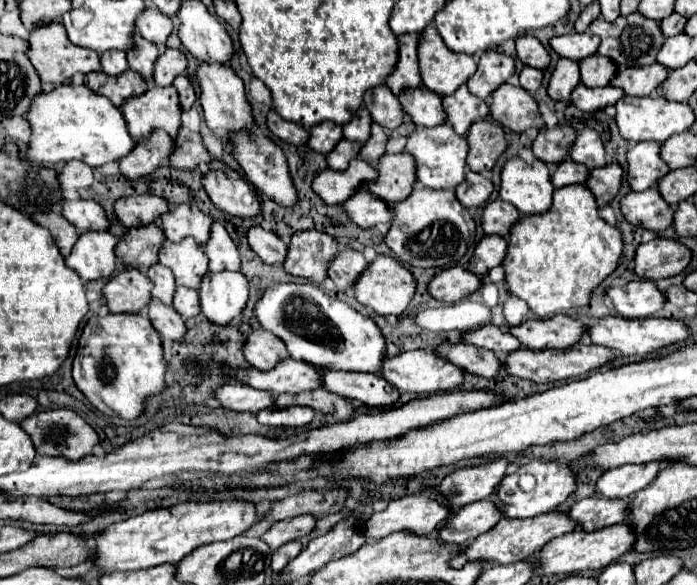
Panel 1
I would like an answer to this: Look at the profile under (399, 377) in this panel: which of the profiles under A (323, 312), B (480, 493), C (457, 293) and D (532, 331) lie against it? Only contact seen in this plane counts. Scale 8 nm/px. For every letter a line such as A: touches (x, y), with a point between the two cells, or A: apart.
A: touches (382, 363)
B: apart
C: apart
D: apart

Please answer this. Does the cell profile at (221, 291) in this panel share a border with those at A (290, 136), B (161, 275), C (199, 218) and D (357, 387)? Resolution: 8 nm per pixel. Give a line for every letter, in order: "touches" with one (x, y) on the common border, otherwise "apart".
A: apart
B: apart
C: apart
D: apart

